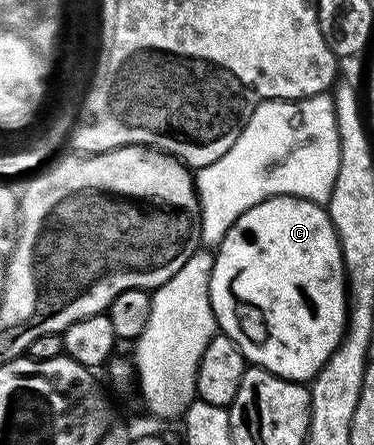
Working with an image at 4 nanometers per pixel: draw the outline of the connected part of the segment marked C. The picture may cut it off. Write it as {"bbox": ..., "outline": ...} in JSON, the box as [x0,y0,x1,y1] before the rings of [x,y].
{"bbox":[211,195,348,383],"outline":[[[276,195],[238,216],[213,252],[211,311],[217,330],[240,349],[247,364],[263,367],[291,383],[306,383],[342,344],[348,318],[346,270],[329,210],[310,199]]]}

